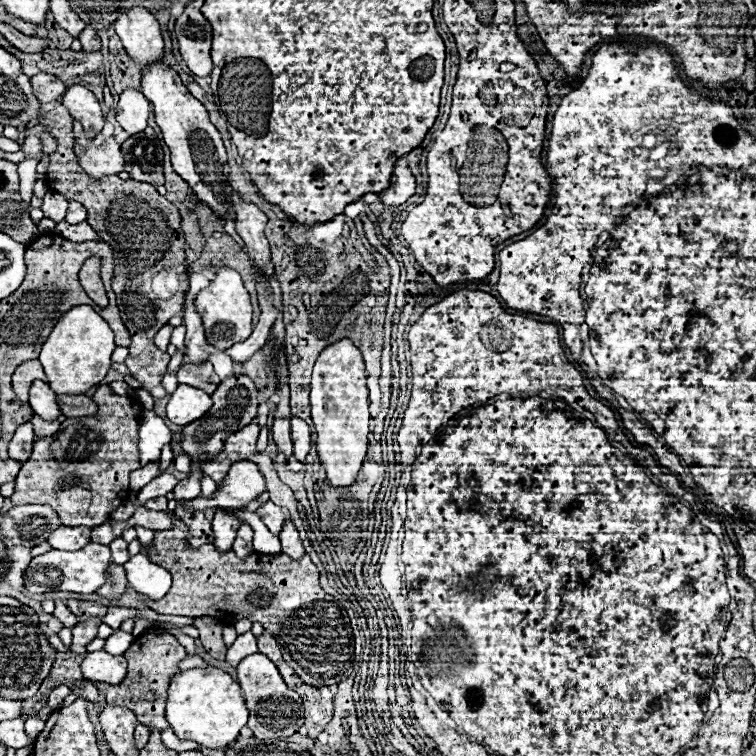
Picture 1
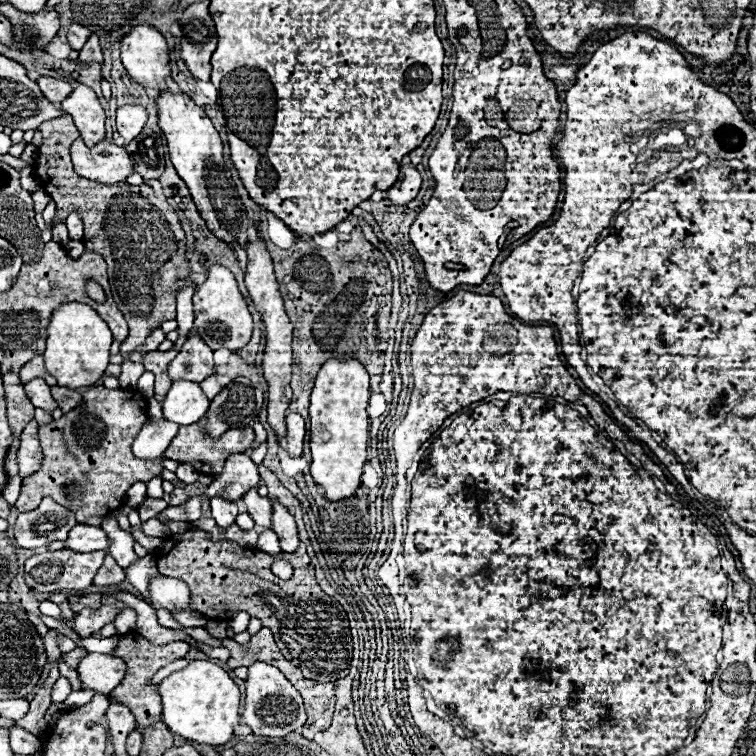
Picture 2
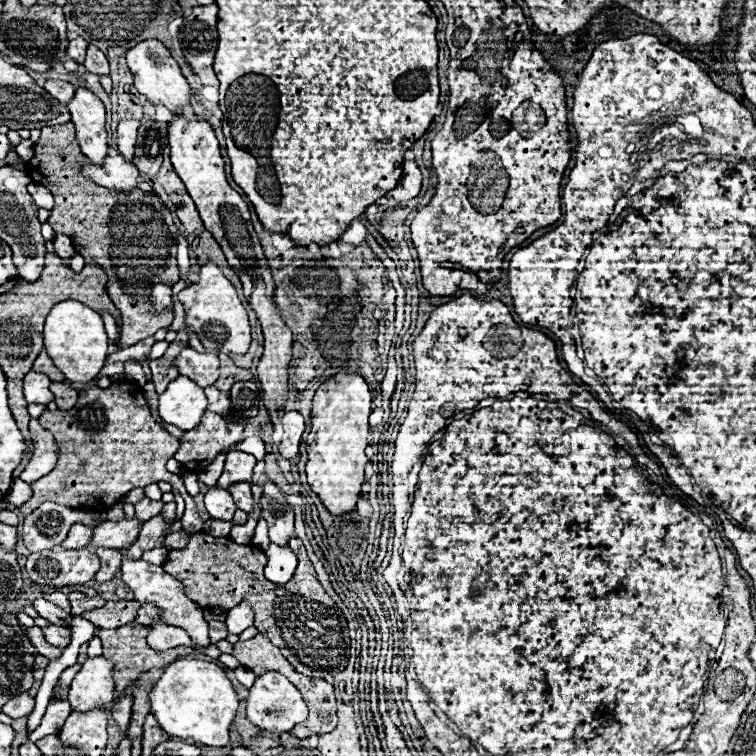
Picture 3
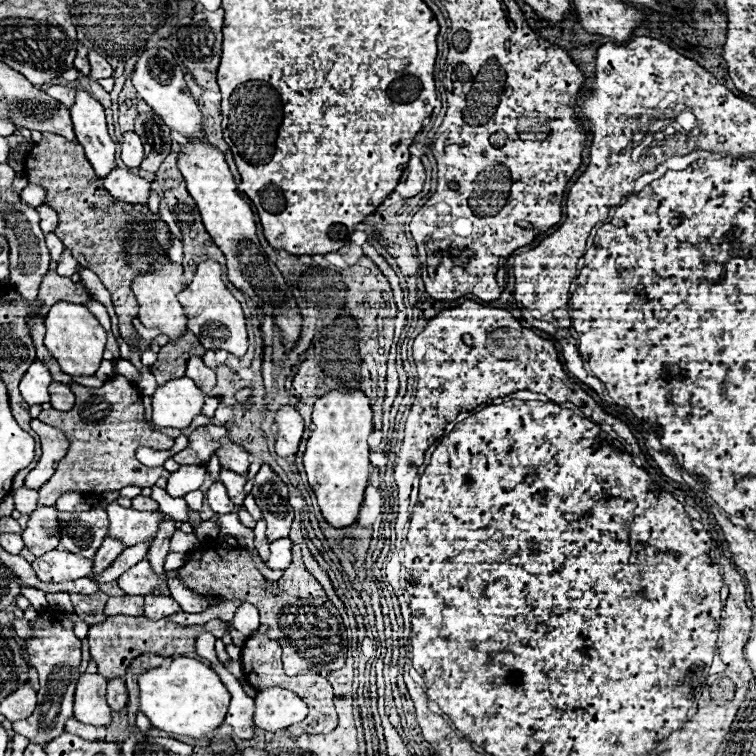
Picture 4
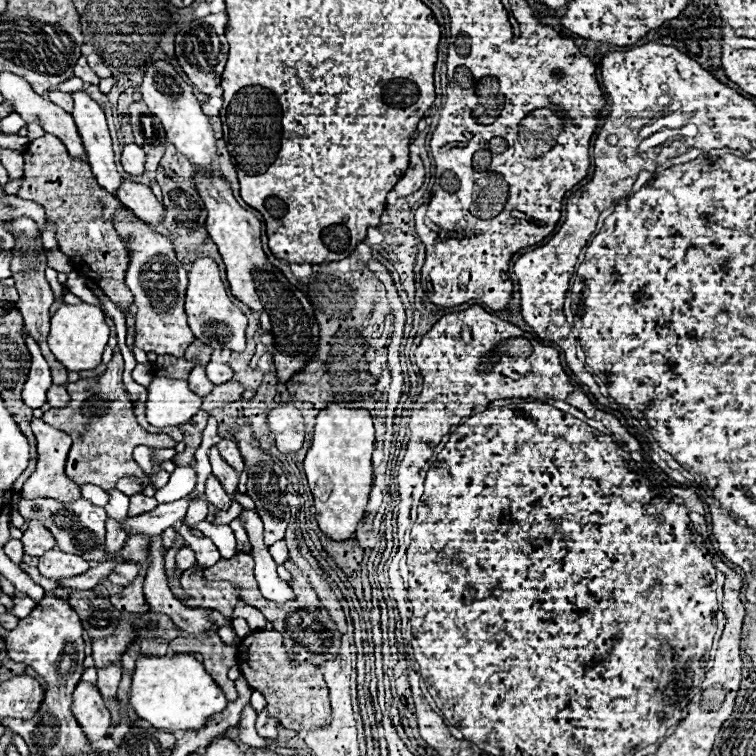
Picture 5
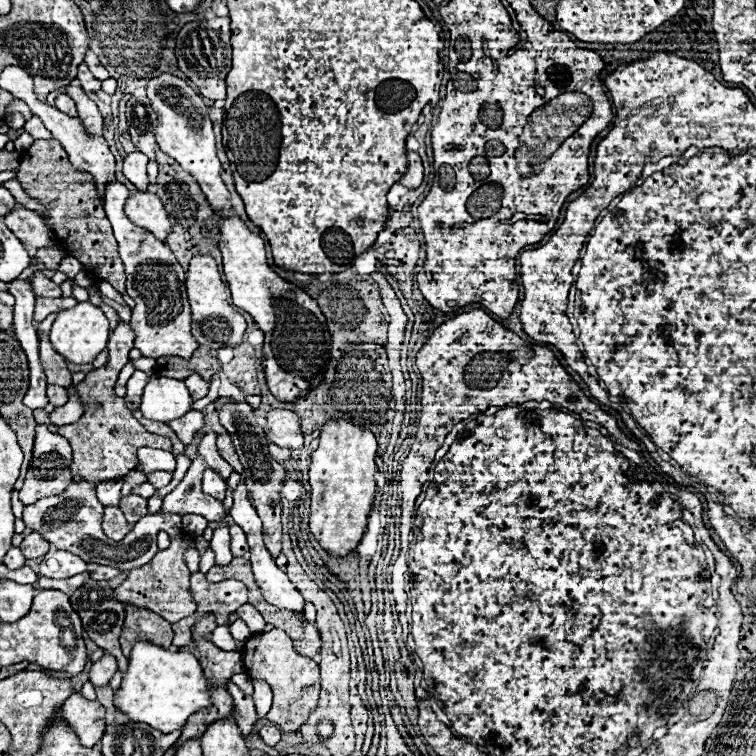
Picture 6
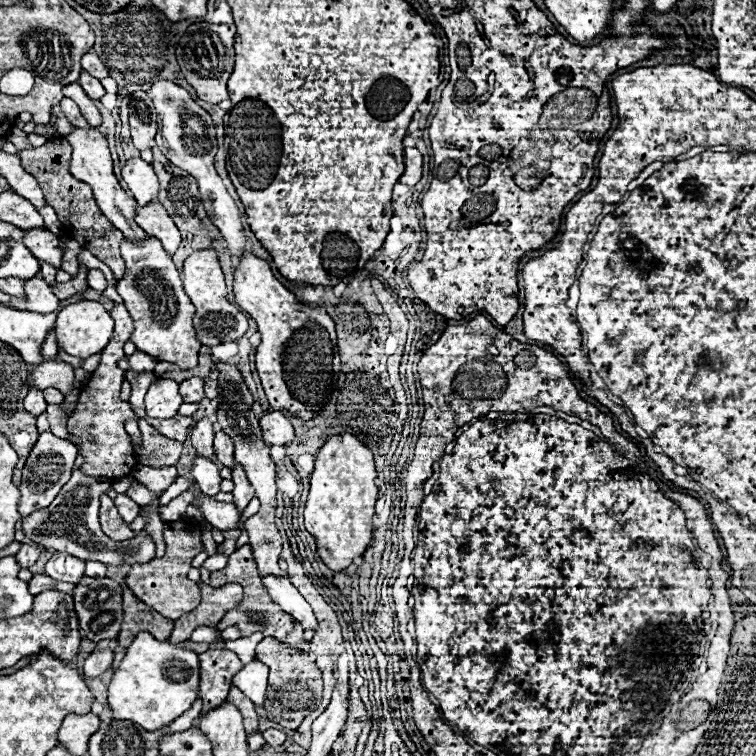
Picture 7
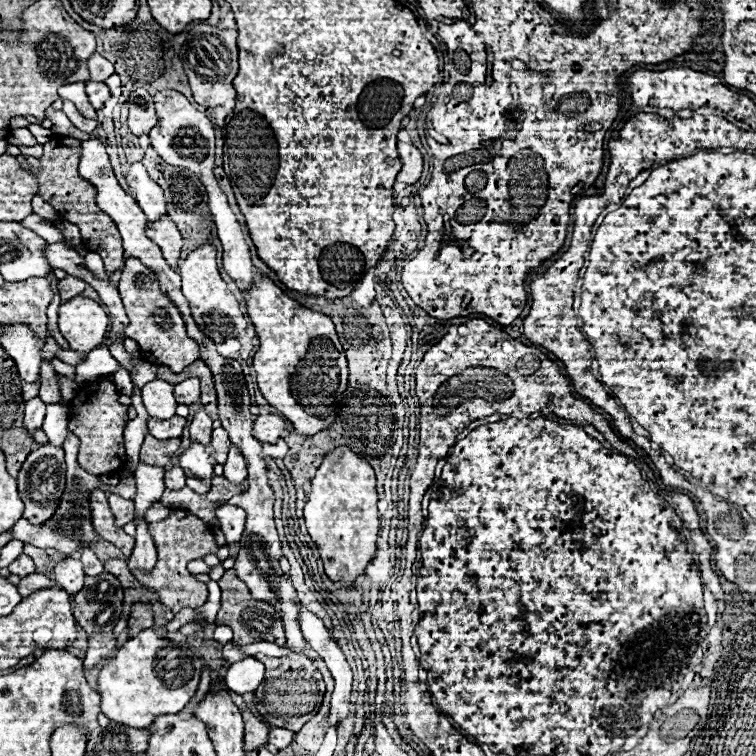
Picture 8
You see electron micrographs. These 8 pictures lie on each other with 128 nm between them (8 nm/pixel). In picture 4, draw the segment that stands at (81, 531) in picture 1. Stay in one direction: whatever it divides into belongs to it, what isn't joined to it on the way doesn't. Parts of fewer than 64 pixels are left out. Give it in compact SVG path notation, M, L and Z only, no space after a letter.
M116 500L106 506L110 516L108 536L124 542L124 546L134 546L138 542L150 542L160 524L160 512L140 512L132 508L122 508Z

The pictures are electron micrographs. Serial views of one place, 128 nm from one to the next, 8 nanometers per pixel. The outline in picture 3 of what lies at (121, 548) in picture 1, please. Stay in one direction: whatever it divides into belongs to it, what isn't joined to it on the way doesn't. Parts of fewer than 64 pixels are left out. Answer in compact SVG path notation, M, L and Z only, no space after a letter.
M124 550L124 556L122 556L122 572L120 572L120 578L126 582L126 586L134 592L134 598L142 604L148 604L152 602L154 606L160 608L160 618L164 624L170 624L170 626L178 626L182 630L188 632L188 636L194 640L194 644L198 646L208 646L210 640L208 640L208 622L204 620L204 614L202 614L202 608L196 606L186 594L184 594L184 586L172 578L170 574L166 574L162 570L162 566L156 566L156 564L148 564L144 560L132 560L126 556L126 550Z

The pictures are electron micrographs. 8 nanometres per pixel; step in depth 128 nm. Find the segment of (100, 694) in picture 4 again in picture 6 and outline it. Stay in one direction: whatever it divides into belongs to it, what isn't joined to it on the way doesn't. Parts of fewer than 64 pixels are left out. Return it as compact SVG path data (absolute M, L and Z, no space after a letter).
M80 692L72 694L64 706L64 720L78 734L80 744L92 748L104 736L104 706L98 700L88 700Z

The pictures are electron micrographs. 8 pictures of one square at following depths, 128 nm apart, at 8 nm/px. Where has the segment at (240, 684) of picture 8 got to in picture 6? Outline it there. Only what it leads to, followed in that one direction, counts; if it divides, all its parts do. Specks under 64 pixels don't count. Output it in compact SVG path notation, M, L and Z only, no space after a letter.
M254 682L254 702L256 702L256 714L258 718L264 718L272 706L272 692L266 682Z

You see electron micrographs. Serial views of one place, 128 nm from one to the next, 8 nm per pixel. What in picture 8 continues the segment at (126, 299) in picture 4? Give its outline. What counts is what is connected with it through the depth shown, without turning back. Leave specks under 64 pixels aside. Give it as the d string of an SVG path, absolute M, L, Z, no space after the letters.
M54 136L50 142L44 144L44 154L40 158L40 170L32 168L23 154L17 156L17 160L21 167L36 174L38 188L40 188L38 194L60 212L62 220L72 222L80 228L82 242L88 246L90 252L98 252L102 256L106 272L114 272L114 270L122 268L124 266L124 250L122 250L122 238L118 234L118 228L112 222L112 218L108 218L108 214L104 214L96 206L96 200L94 200L96 188L88 180L80 178L80 174L78 174L80 140L74 140L68 136Z

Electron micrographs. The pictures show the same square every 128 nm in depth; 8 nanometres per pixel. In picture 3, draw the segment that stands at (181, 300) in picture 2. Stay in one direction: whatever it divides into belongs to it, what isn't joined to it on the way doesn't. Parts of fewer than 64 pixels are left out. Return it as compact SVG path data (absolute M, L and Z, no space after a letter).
M178 232L178 252L177 252L177 264L180 268L180 278L182 280L188 280L190 273L190 256L188 253L188 242L180 232Z

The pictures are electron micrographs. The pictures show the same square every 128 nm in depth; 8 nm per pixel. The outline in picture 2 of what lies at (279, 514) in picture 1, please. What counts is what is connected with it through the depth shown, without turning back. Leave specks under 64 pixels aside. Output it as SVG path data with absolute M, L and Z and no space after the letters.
M256 490L246 492L242 502L248 508L248 514L254 518L254 522L262 528L272 528L272 502L270 498L260 496Z

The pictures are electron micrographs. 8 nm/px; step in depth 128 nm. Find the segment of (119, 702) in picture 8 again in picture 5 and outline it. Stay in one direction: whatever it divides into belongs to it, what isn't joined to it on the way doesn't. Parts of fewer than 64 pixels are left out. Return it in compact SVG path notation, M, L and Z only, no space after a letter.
M190 654L138 658L130 686L130 702L142 720L168 732L200 730L210 716L222 712L228 704L224 692L204 670L202 662Z

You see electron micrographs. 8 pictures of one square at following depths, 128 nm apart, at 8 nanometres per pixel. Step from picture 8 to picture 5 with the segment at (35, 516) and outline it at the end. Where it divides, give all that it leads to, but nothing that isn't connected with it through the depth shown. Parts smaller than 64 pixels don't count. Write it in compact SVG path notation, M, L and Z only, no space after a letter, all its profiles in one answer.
M32 418L32 432L36 436L36 446L38 446L38 464L36 464L36 470L34 474L24 482L24 488L22 488L22 496L24 498L56 498L60 502L74 502L76 498L82 498L82 492L80 492L80 486L76 486L72 480L66 478L64 474L64 464L66 464L66 456L68 456L68 450L70 450L70 436L56 430L54 426L48 426L44 424L40 418Z

